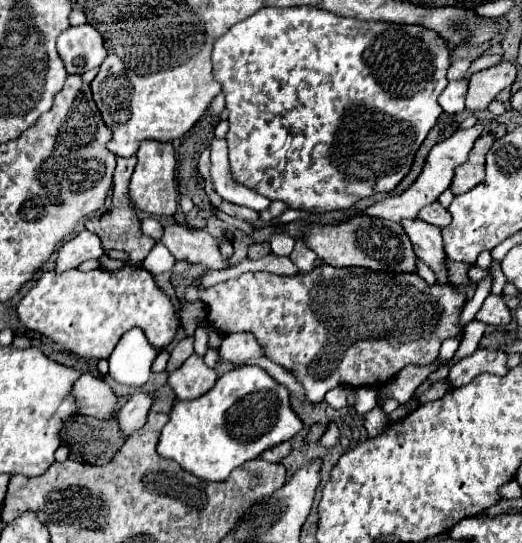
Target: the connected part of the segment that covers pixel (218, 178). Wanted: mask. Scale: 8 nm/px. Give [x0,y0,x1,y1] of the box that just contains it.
[210,140,270,212]

